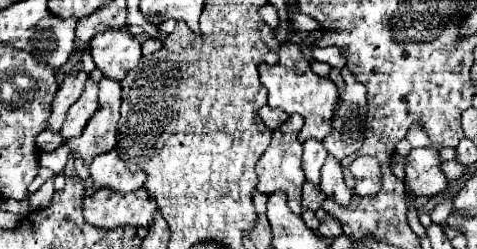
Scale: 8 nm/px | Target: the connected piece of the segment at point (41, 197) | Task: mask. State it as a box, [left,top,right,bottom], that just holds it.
[29,177,55,209]

